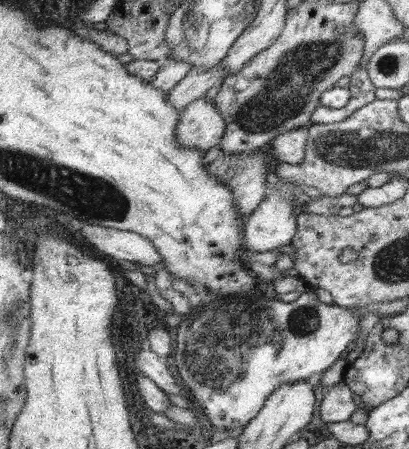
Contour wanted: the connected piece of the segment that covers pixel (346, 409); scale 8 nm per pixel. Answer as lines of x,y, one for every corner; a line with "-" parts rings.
344,381
325,389
321,406
319,406
320,419
325,422
345,422
358,407
353,402
354,392

